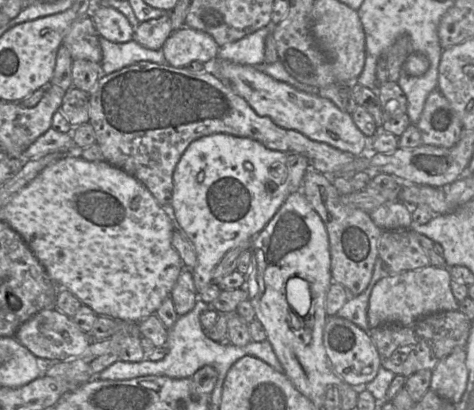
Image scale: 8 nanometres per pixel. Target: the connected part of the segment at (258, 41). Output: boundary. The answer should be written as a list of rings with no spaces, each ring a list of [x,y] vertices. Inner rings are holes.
[[[269,24],[237,41],[220,47],[217,58],[243,65],[264,63],[265,39],[273,32],[274,24]]]

